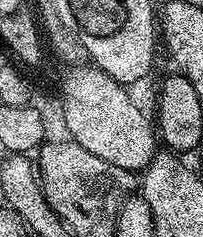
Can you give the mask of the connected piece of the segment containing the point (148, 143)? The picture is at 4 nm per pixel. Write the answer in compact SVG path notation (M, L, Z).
M71 66L63 76L63 124L67 127L66 135L75 143L85 146L89 154L97 154L97 158L105 158L113 166L123 168L127 172L138 173L147 168L156 154L157 132L147 121L147 116L131 101L131 96L124 85L117 83L107 72L94 66Z

